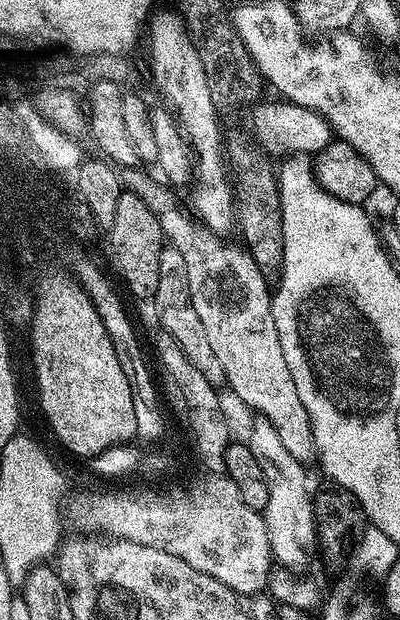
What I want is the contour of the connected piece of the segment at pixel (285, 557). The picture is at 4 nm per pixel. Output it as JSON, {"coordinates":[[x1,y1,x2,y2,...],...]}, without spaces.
{"coordinates":[[257,416,253,430,248,445,267,479,268,504,265,511,262,511,262,518,267,528,269,543,272,545,274,561,294,576,304,575,304,570,313,560,315,546,317,550,319,544,315,498,312,489,309,490,306,472,308,469,304,463,295,460,292,454,287,452,287,448,283,448,279,434,269,420]]}

